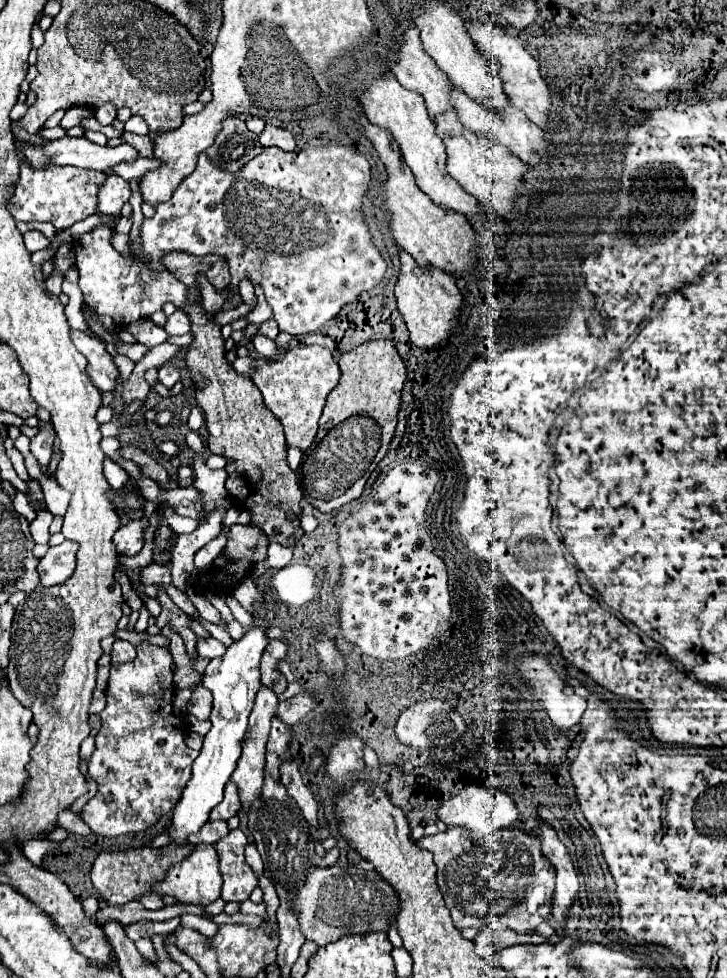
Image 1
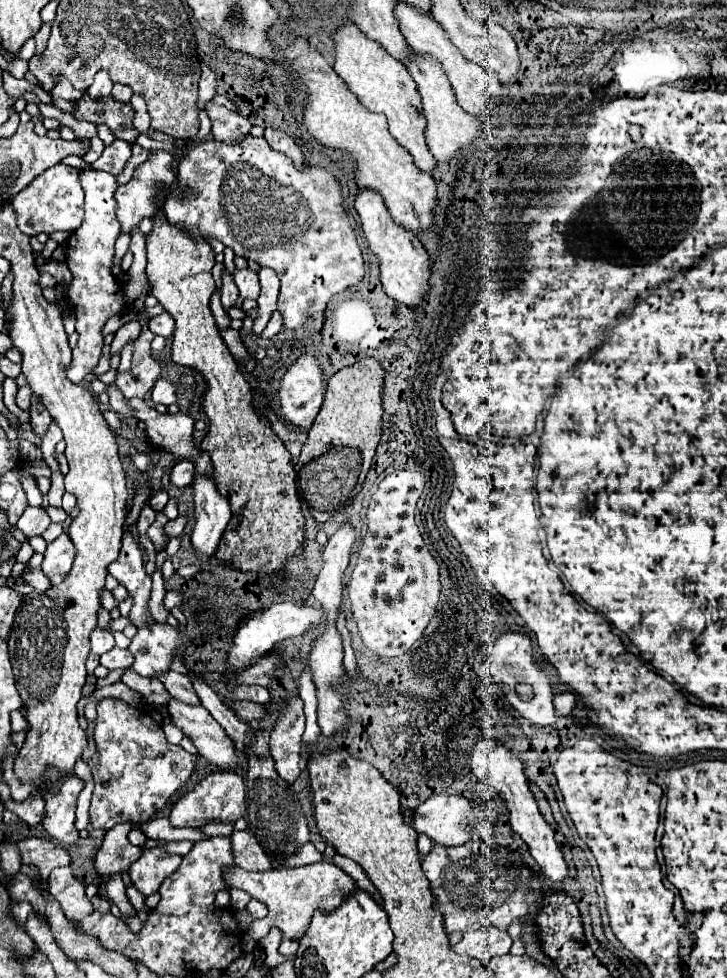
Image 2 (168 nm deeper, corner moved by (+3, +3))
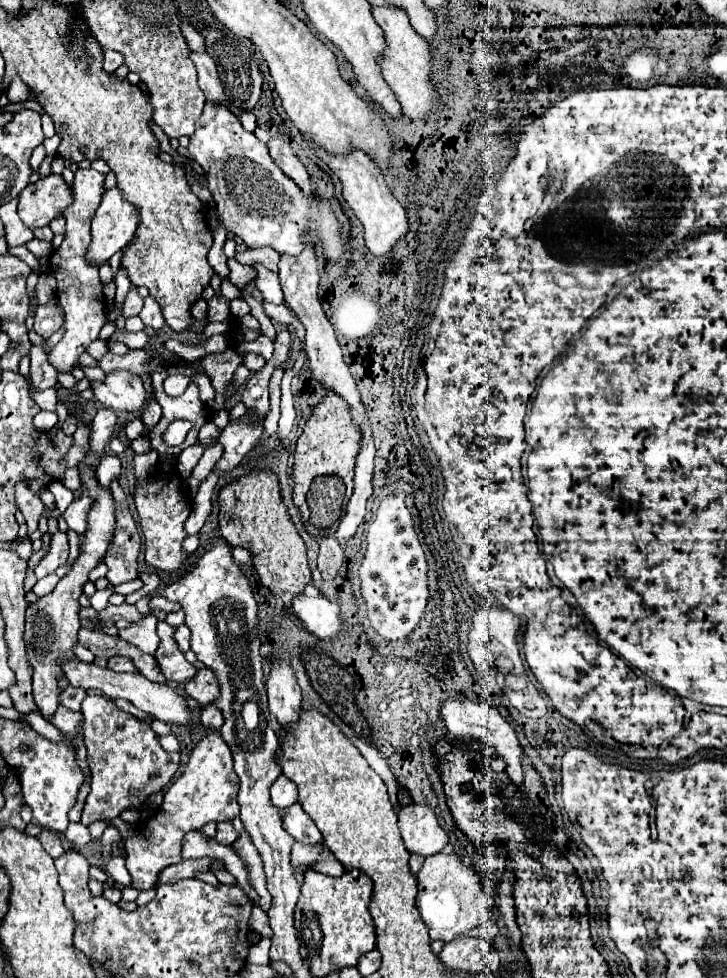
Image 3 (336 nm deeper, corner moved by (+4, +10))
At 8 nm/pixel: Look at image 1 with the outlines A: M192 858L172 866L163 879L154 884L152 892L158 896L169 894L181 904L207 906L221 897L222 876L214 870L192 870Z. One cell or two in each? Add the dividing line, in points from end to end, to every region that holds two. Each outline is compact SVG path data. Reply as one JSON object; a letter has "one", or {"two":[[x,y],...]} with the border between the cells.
{"A":"one"}

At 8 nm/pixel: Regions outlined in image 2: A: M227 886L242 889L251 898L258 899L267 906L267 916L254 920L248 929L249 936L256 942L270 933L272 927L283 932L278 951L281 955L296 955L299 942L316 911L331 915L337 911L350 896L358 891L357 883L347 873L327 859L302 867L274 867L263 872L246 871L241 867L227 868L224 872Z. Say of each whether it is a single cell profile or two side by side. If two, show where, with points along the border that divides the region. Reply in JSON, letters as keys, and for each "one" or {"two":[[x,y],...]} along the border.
{"A":"one"}

